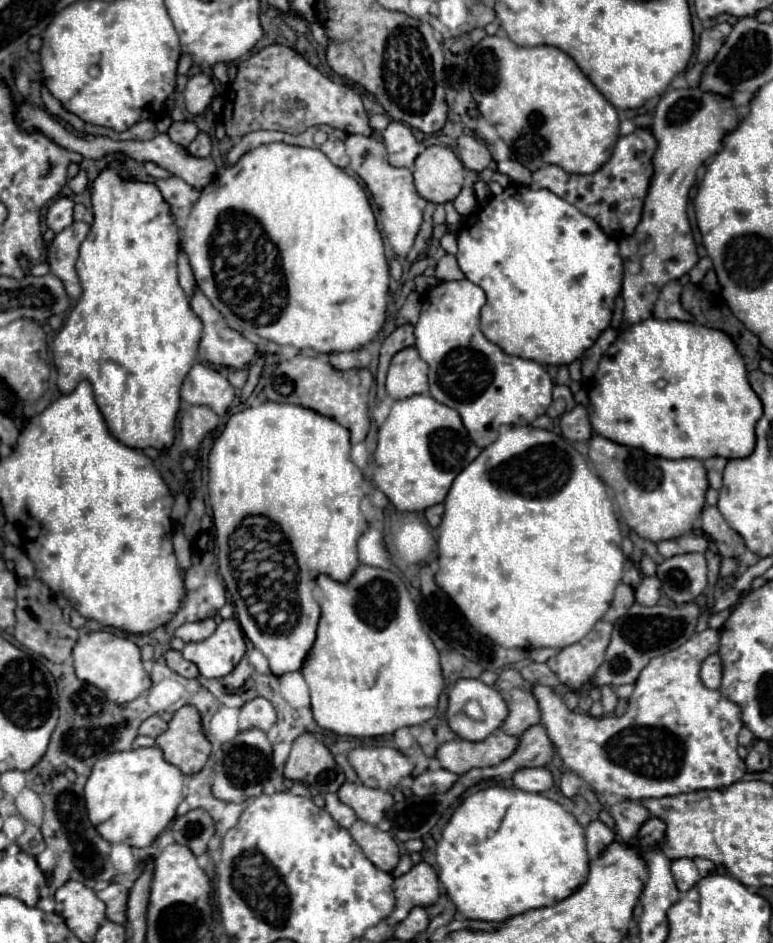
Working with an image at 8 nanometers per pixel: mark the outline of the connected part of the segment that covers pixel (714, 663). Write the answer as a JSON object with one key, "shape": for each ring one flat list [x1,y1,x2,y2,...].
{"shape":[[711,654,703,666,701,666,701,680,707,688,719,688,721,686,721,676,723,676,723,666,721,666,721,656]]}

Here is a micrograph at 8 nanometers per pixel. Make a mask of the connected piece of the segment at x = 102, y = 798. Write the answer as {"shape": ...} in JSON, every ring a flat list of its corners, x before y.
{"shape":[[157,746,109,754,95,762,85,784,89,820,111,844,123,842,137,848,151,846,175,818,177,806,183,802,183,778,185,774,177,766,171,766]]}

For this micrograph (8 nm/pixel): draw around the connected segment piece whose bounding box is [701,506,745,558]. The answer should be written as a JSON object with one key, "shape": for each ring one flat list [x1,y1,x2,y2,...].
{"shape":[[707,506,701,516,701,528,705,534,709,534,719,548,721,556,741,556,745,552,743,538,723,520,721,512,715,506]]}

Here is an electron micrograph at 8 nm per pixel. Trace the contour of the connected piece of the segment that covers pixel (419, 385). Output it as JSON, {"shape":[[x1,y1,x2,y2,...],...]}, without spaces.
{"shape":[[403,348,391,360,387,372,387,394,395,400,409,398,413,394,427,394,427,364,419,358,419,352,411,348]]}

